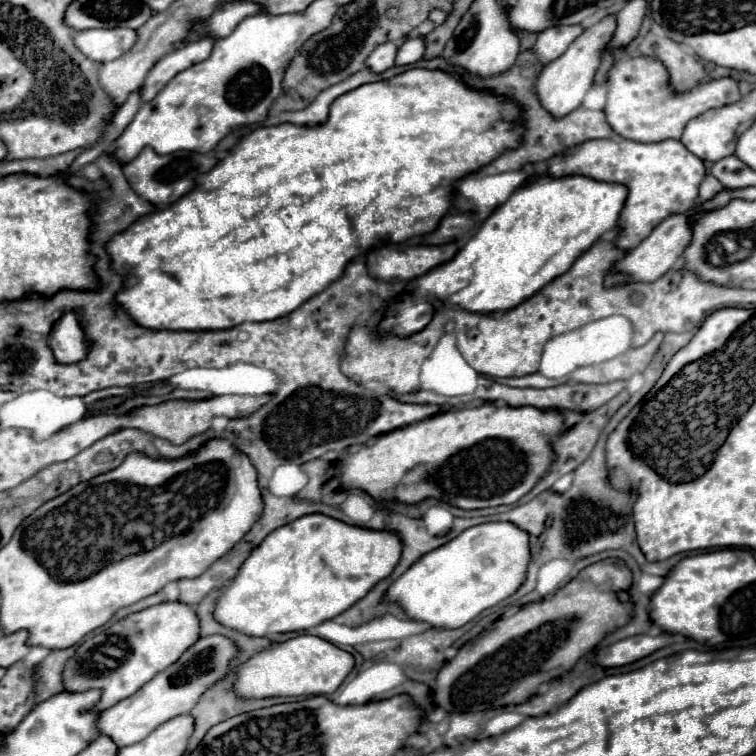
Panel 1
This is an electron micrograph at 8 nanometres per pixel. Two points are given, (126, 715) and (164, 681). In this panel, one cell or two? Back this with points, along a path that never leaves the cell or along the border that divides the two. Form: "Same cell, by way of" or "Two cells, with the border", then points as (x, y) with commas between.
Same cell, by way of (145, 698)

